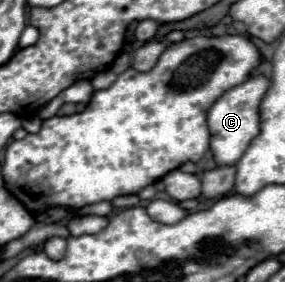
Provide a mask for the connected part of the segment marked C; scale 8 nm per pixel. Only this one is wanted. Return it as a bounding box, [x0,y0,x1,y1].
[207,76,269,164]

